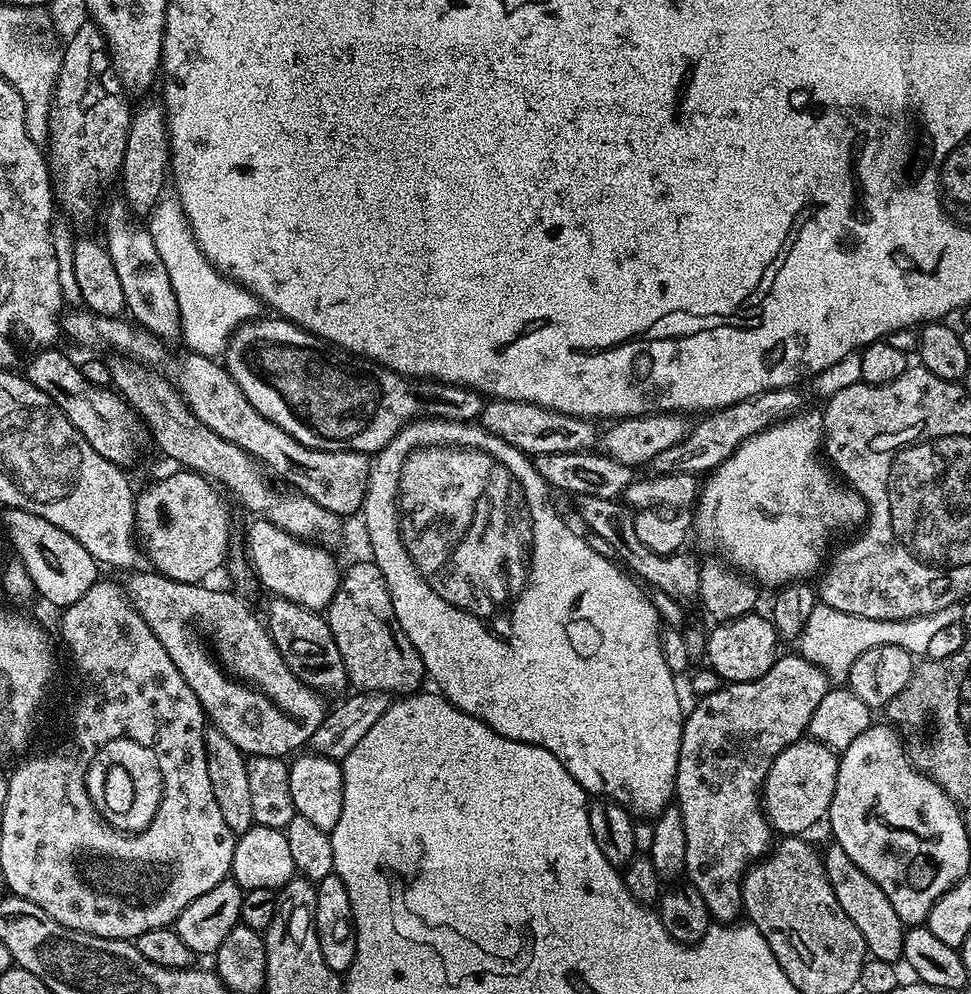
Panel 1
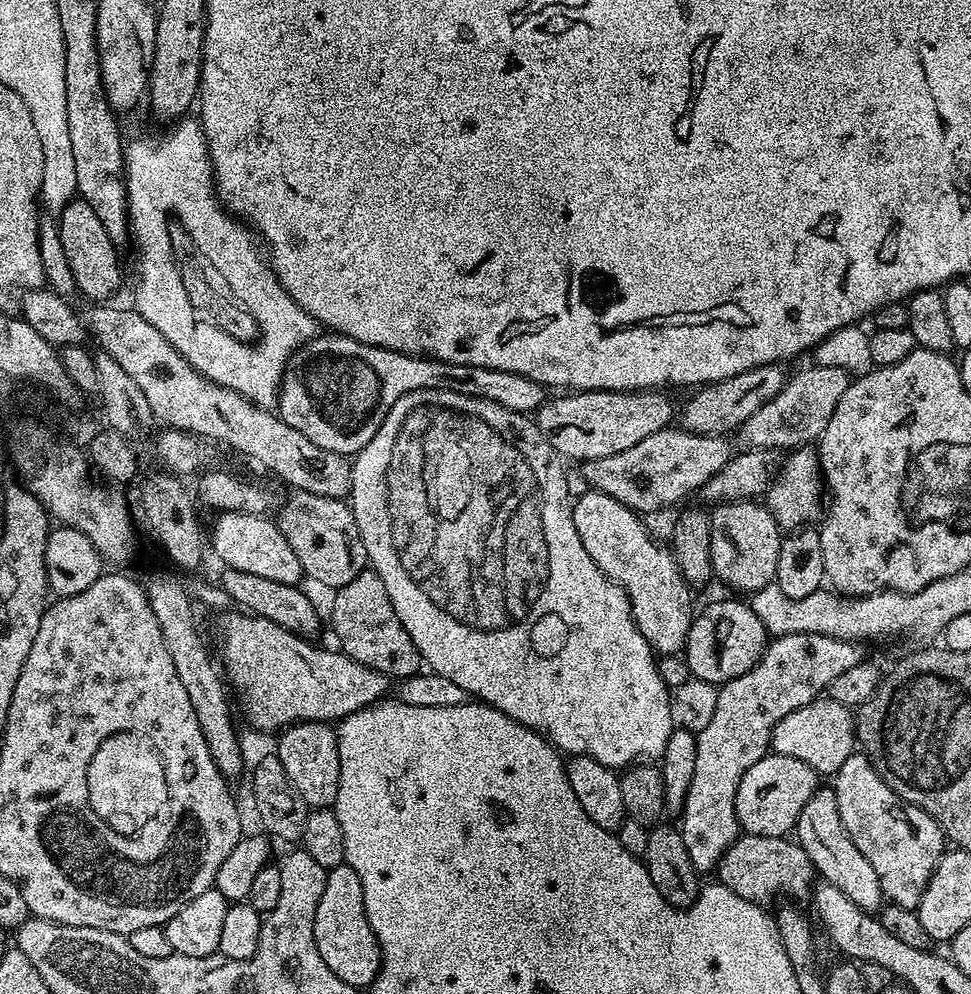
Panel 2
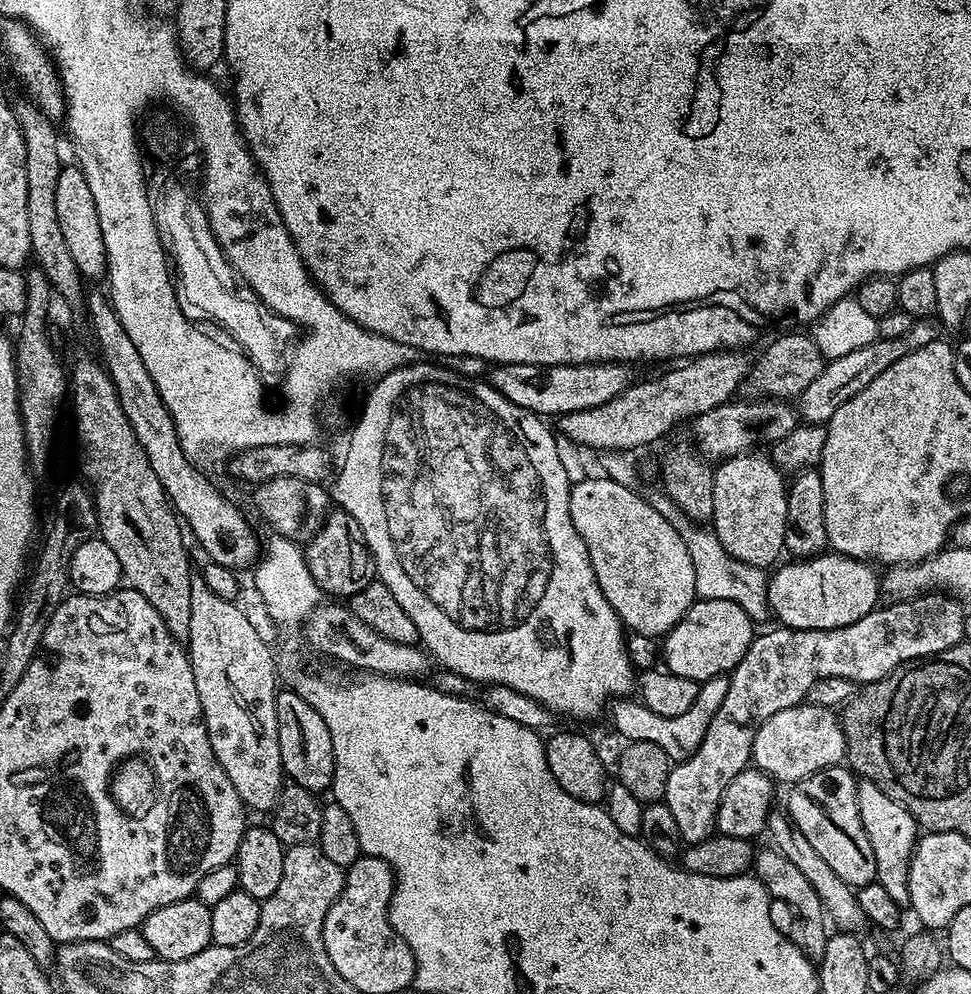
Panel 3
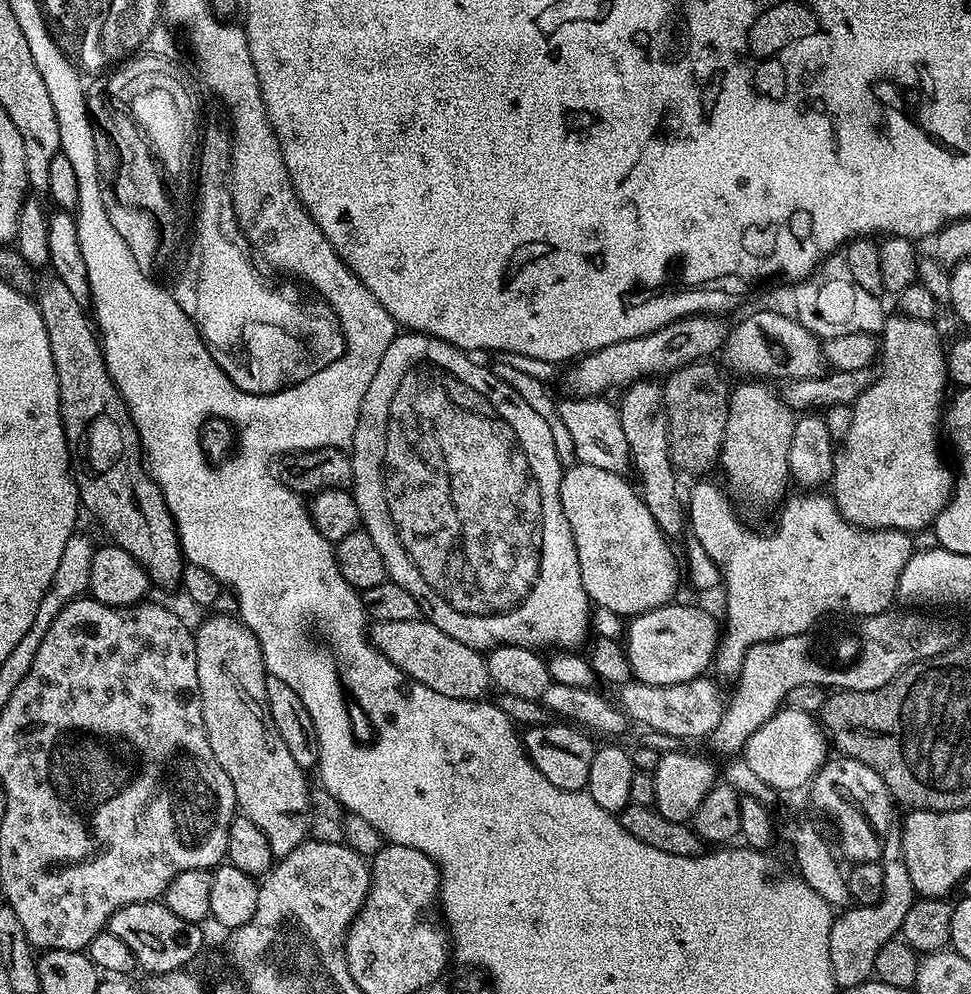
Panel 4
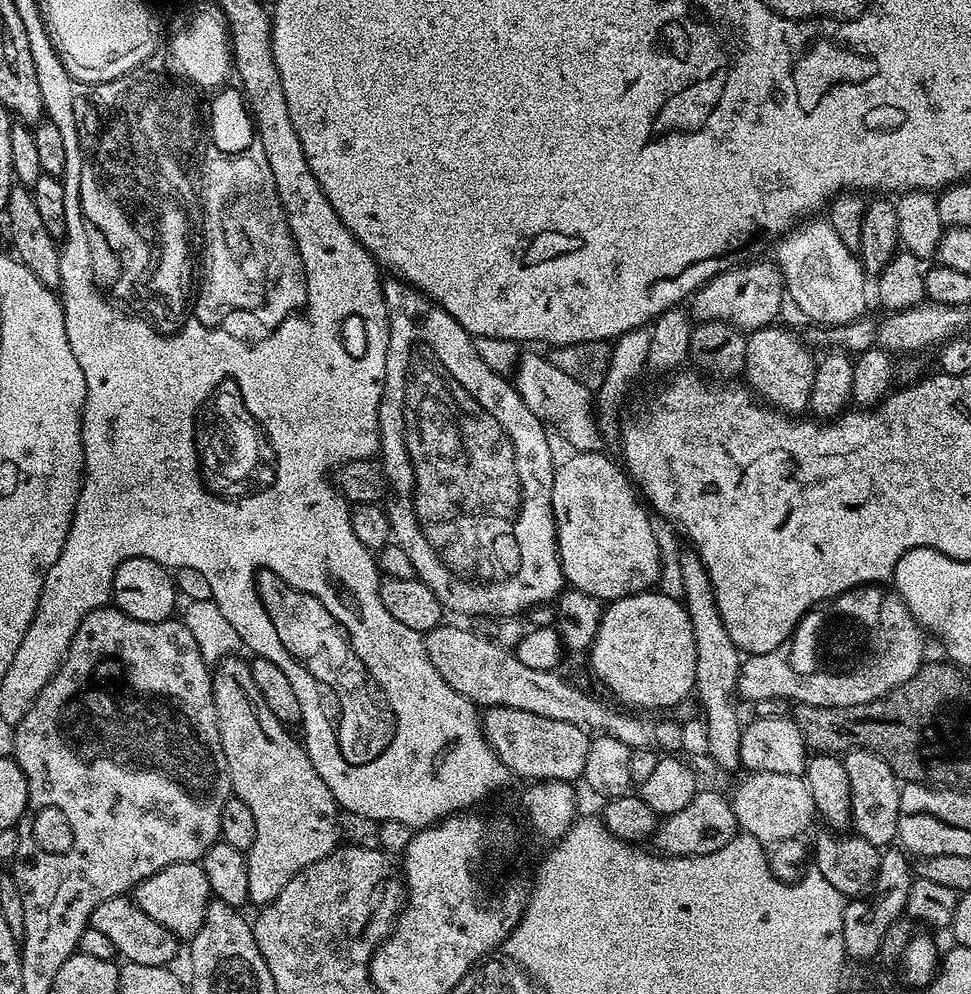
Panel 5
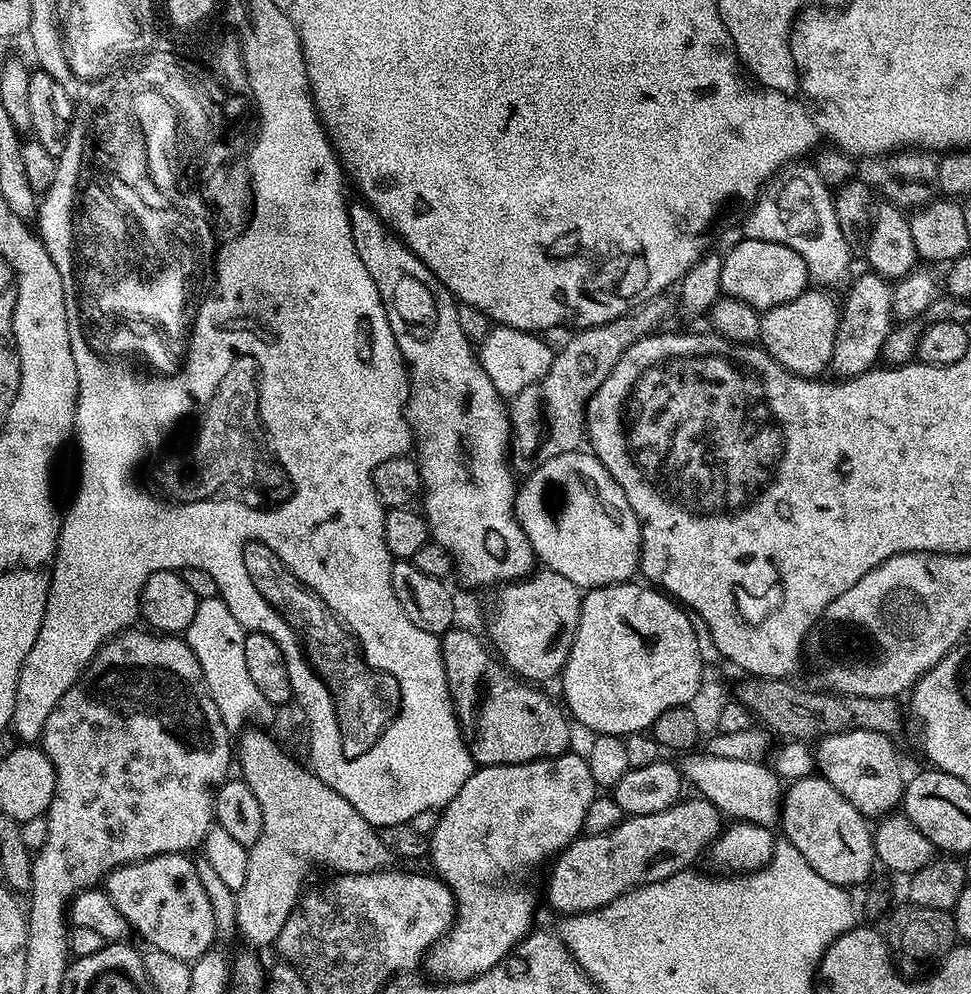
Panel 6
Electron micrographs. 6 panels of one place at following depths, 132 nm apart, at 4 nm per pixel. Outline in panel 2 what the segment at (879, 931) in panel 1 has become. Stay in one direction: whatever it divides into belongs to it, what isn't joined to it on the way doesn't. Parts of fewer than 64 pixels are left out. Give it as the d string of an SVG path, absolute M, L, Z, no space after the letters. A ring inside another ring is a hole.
M817 787L816 793L802 806L802 814L798 814L798 822L794 829L794 839L806 850L813 869L825 884L838 886L854 906L863 912L875 913L885 903L886 897L878 882L878 874L874 866L870 866L866 854L854 846L854 838L846 834L846 826L842 826L842 818L838 814L836 793L831 787Z

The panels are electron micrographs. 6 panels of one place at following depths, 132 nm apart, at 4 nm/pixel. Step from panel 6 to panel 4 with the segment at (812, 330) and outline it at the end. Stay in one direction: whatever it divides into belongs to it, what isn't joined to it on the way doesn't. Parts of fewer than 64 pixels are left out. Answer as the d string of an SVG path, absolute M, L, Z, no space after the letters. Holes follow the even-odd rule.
M748 378L737 388L735 385L728 398L729 417L718 464L720 468L724 467L724 476L728 479L726 488L735 503L740 506L745 504L748 508L775 509L790 488L788 455L797 413L793 412L783 395L771 387L775 388L763 379Z

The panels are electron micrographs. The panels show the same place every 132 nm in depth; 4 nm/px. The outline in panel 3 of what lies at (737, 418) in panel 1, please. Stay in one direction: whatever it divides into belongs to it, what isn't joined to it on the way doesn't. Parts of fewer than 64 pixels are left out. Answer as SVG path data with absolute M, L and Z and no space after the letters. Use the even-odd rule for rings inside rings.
M916 318L912 321L912 329L902 334L902 338L893 340L877 338L874 342L870 342L870 346L861 346L859 350L854 350L850 354L842 354L842 358L828 360L822 374L818 374L818 378L814 378L814 382L810 382L810 386L806 386L806 390L798 397L798 411L801 417L810 424L827 425L834 410L838 410L842 402L854 398L858 390L866 390L866 386L870 386L870 382L874 382L874 378L878 378L878 374L882 374L886 366L894 366L898 358L914 354L914 350L918 350L921 346L930 346L930 342L941 339L941 336L941 325L935 319Z

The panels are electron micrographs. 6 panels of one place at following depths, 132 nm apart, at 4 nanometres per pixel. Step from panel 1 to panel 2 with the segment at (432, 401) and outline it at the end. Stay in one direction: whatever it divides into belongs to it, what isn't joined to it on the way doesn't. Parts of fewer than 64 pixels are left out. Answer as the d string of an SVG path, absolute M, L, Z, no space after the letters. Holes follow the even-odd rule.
M317 334L312 340L301 344L288 360L288 367L280 379L278 415L286 422L286 426L294 426L298 434L306 434L306 438L310 438L314 446L322 446L322 450L334 450L338 454L352 458L364 449L366 442L370 442L374 434L378 434L378 426L382 426L384 416L390 414L390 406L394 406L398 398L414 390L435 388L454 390L457 396L482 398L506 410L525 414L535 413L536 409L544 405L546 399L543 384L534 382L534 378L526 378L522 374L510 374L510 370L490 370L486 366L466 366L422 356L408 356L405 352L363 344L349 336Z

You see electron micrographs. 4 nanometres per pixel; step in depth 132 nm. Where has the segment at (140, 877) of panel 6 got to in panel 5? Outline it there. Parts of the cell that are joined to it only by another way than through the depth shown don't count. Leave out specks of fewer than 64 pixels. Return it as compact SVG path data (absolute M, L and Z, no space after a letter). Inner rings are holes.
M199 863L171 864L142 881L134 889L134 899L141 910L154 918L154 922L162 922L166 930L173 932L181 941L188 942L194 934L198 934L198 930L202 930L202 922L208 913L208 879Z

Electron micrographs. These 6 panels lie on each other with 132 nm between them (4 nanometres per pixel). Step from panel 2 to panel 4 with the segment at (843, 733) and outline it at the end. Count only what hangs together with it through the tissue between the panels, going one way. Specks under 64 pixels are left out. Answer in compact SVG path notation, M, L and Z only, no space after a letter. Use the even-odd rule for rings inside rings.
M784 706L767 720L744 744L742 758L777 793L792 792L809 783L830 756L830 741L817 717L811 712Z

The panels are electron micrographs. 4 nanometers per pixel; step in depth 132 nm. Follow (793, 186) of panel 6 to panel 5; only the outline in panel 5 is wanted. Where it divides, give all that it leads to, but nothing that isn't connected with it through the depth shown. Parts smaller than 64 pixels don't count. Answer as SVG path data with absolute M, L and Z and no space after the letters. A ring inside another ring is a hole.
M805 219L779 237L775 244L774 260L784 275L787 299L796 303L802 315L823 326L843 326L853 324L867 313L864 312L868 308L868 292L864 289L866 273L860 265L859 255L842 246L842 238L838 238L827 219Z

